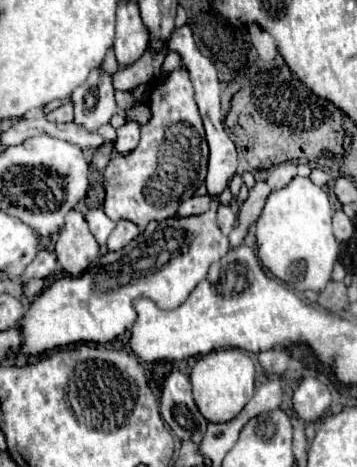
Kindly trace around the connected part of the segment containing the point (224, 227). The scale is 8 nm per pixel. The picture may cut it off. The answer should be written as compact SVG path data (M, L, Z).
M220 206L218 208L218 224L220 224L220 230L224 232L224 236L228 236L234 222L236 222L236 214L232 212L232 208L230 206Z

